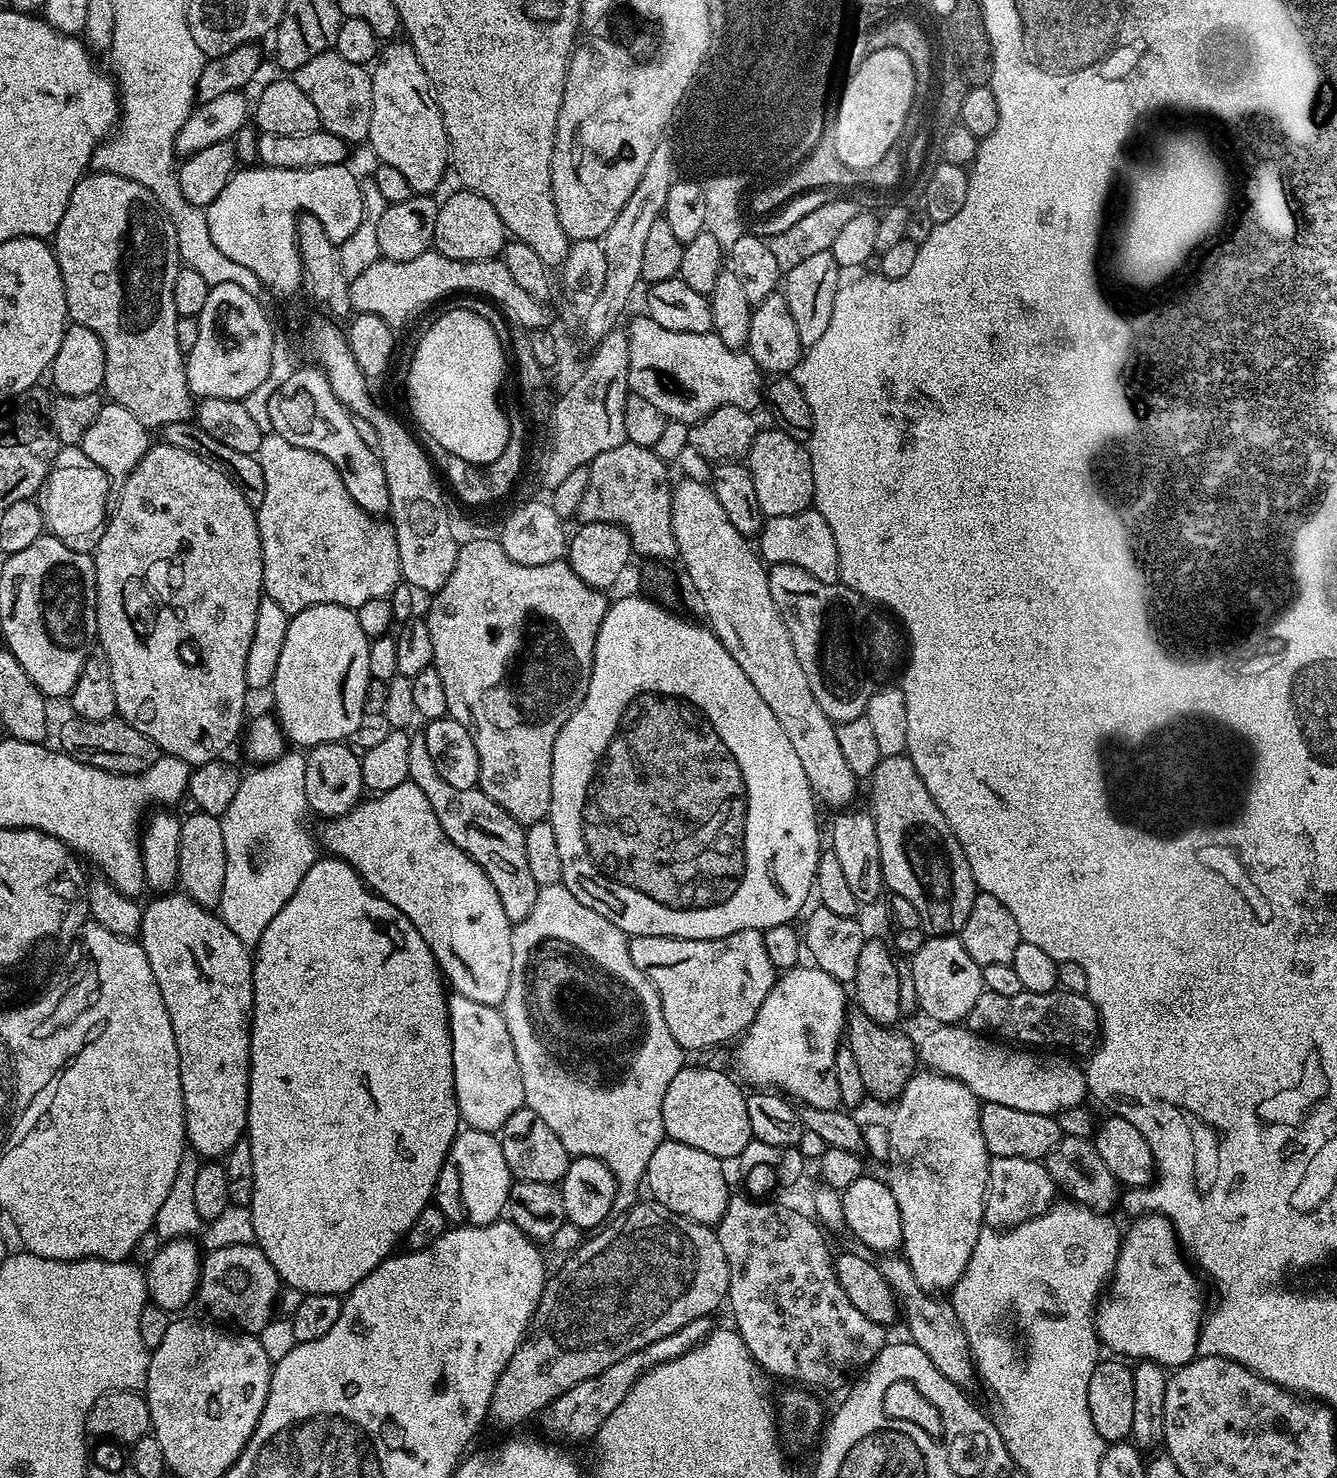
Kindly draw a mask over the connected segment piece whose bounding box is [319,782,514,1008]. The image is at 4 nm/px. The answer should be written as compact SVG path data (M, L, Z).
M410 782L394 786L394 790L361 799L345 816L329 819L325 824L328 825L319 836L323 851L346 861L376 895L390 902L390 906L402 910L402 914L414 922L414 930L426 938L451 991L457 996L482 1002L482 1006L500 1008L506 998L506 990L510 990L510 974L514 966L514 921L506 918L502 898L498 898L498 890L494 890L490 878L486 878L484 868L475 864L442 830L426 794Z

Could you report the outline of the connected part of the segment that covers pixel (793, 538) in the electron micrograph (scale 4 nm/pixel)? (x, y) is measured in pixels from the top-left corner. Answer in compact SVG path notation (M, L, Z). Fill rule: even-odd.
M815 507L807 508L805 512L798 514L767 517L758 537L758 555L765 565L798 566L798 570L806 570L806 574L814 574L814 578L818 578L818 582L840 583L838 542L834 542L834 534L830 530L830 525L826 523L826 518L822 518L822 514L817 512Z

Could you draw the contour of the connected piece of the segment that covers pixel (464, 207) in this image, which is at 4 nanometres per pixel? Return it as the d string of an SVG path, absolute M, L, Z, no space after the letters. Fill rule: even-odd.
M459 190L442 200L438 210L438 222L434 222L435 251L455 260L495 260L503 253L506 229L498 210L476 192Z

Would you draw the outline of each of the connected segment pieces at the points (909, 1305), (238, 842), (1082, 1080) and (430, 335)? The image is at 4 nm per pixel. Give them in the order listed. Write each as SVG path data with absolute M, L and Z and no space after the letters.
M885 1255L879 1261L879 1265L882 1278L886 1278L902 1309L902 1320L908 1323L908 1332L912 1335L909 1336L911 1343L916 1344L918 1350L922 1350L922 1354L926 1354L926 1358L930 1358L930 1362L934 1362L934 1366L938 1366L938 1370L942 1370L942 1374L950 1378L950 1382L968 1386L972 1376L974 1380L974 1361L970 1342L966 1338L966 1330L954 1306L947 1299L920 1288L914 1278L914 1270L910 1268L903 1255Z
M288 750L274 762L251 770L249 776L241 775L230 806L220 816L222 838L226 838L226 882L222 885L218 915L234 930L238 942L254 946L278 910L290 902L298 882L306 878L306 870L314 866L318 844L314 836L312 841L304 821L304 815L310 812L306 802L305 753Z
M936 1026L933 1027L933 1032L928 1032L924 1037L919 1037L918 1040L918 1060L921 1065L929 1072L939 1072L942 1076L949 1076L958 1082L962 1082L974 1093L977 1100L989 1104L990 1102L998 1102L998 1106L1014 1106L1014 1110L1030 1110L1030 1114L1046 1114L1047 1116L1056 1116L1062 1110L1067 1108L1078 1108L1085 1103L1088 1096L1088 1078L1083 1067L1080 1068L1075 1064L1075 1059L1069 1058L1064 1054L1052 1054L1056 1056L1039 1056L1036 1050L1025 1050L1020 1046L1013 1046L1008 1042L1001 1042L996 1038L989 1038L987 1035L973 1032L967 1026Z
M452 308L427 325L418 346L416 364L410 364L412 377L406 382L412 387L412 408L416 408L420 424L424 424L444 448L452 448L452 452L460 452L460 456L468 456L468 460L492 460L492 456L504 448L504 420L500 420L500 412L496 412L496 380L506 380L505 341L498 338L497 330L488 324L487 315L479 316L472 308Z

